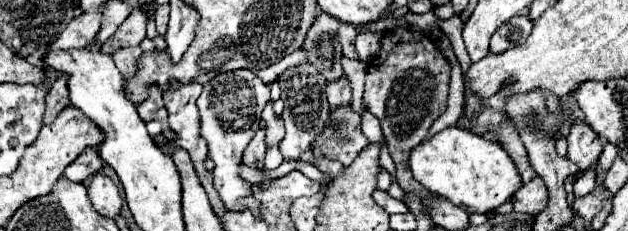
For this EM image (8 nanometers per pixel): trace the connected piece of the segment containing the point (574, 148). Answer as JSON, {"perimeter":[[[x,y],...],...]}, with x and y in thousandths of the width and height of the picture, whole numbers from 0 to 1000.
{"perimeter":[[[912,511],[903,615],[906,615],[903,684],[912,693],[925,745],[932,745],[957,675],[960,649],[944,554],[938,554],[938,537],[932,537],[922,511]]]}

